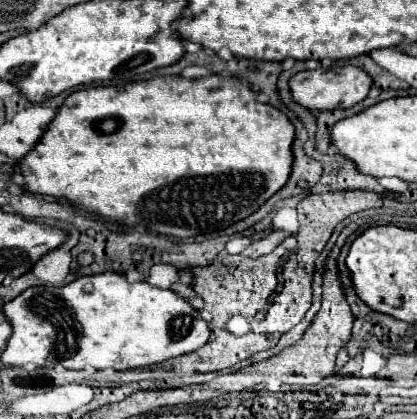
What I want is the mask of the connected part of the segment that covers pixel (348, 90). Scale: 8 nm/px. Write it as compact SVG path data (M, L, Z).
M343 65L343 67L329 67L329 69L315 69L315 71L301 71L297 75L291 77L289 81L291 85L291 93L293 99L307 107L307 109L317 109L317 111L325 111L325 109L347 109L353 107L355 103L363 101L369 95L369 89L373 87L373 79L369 73L365 73L363 69L355 67L355 65Z

